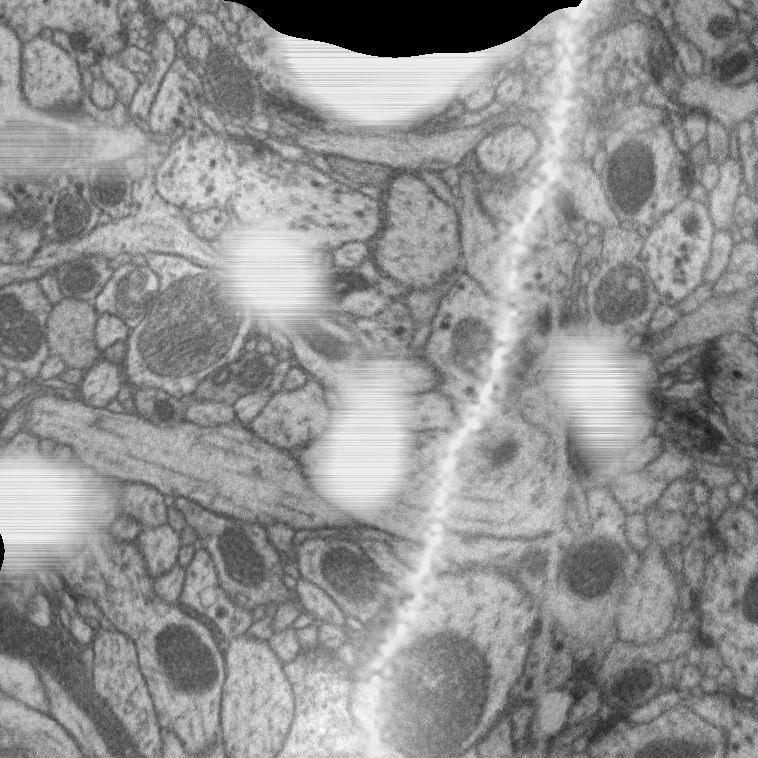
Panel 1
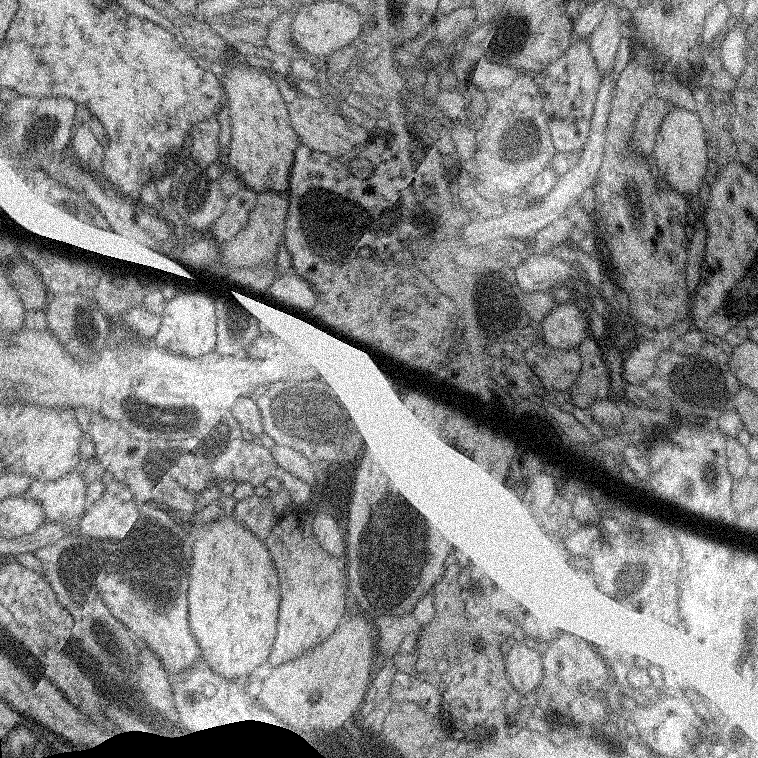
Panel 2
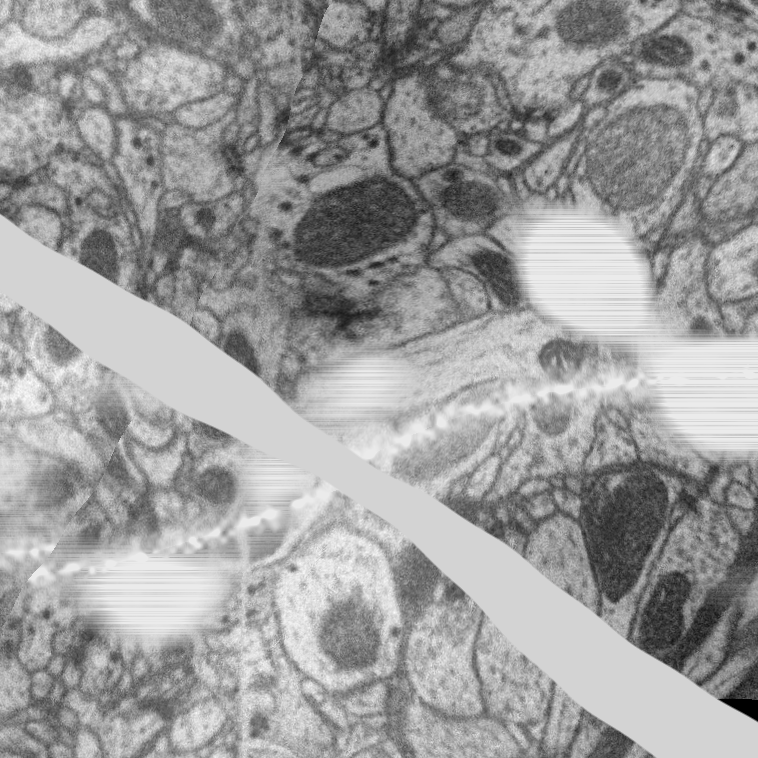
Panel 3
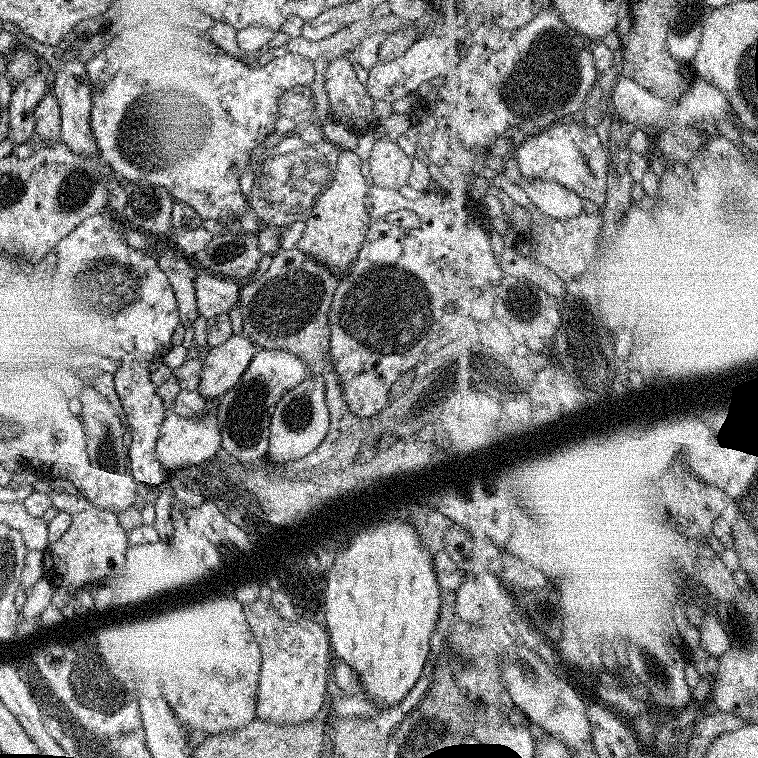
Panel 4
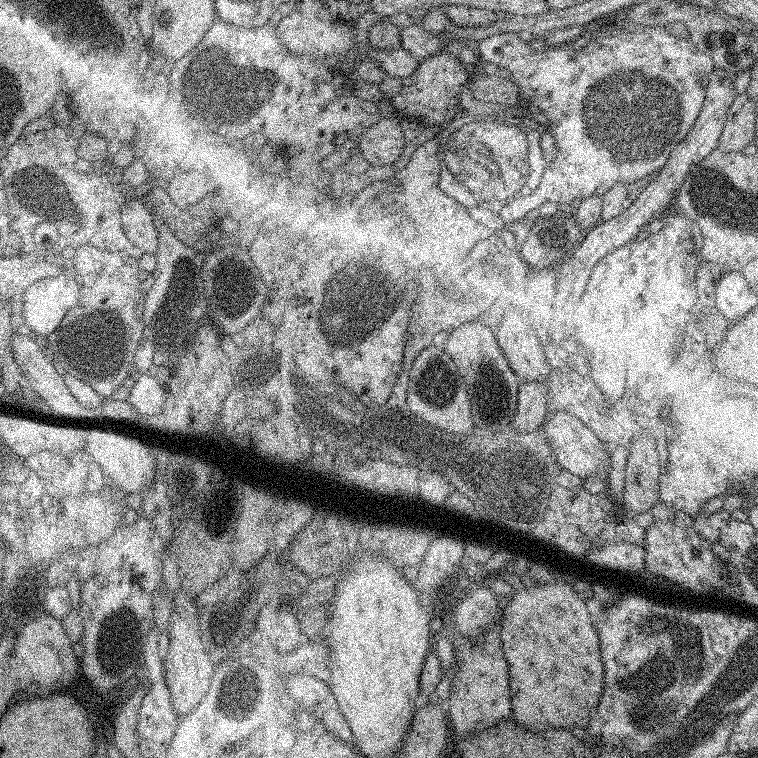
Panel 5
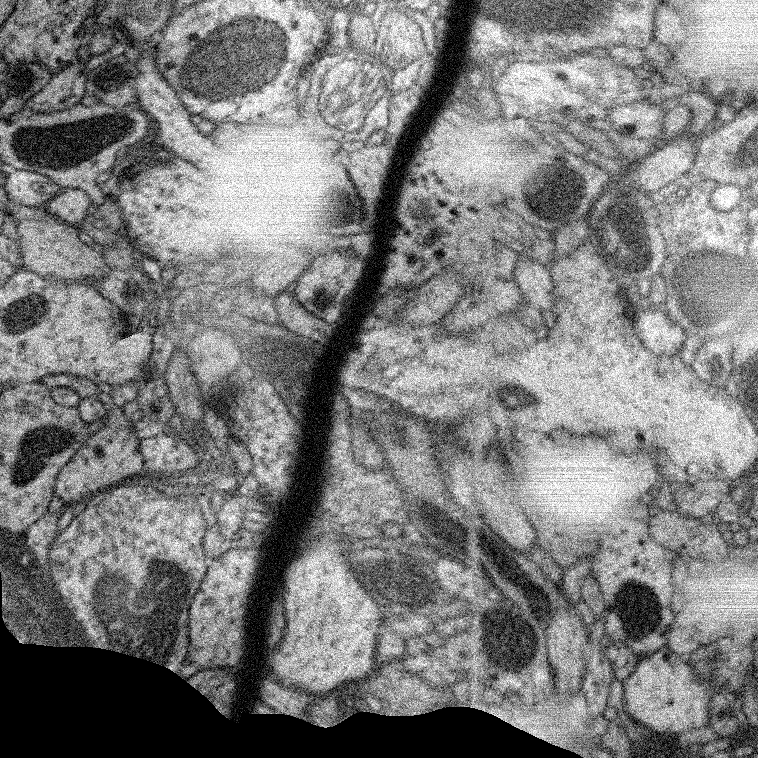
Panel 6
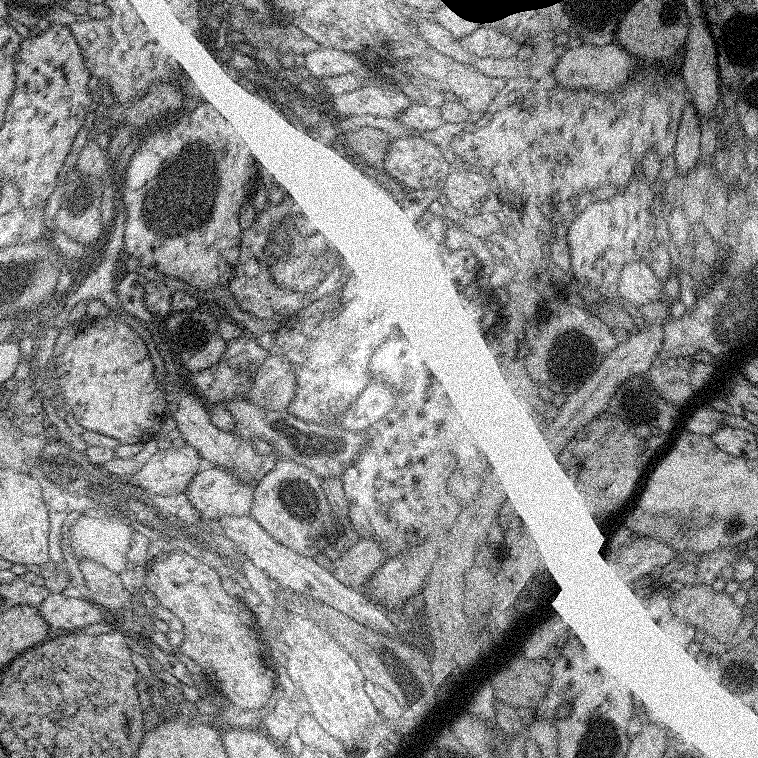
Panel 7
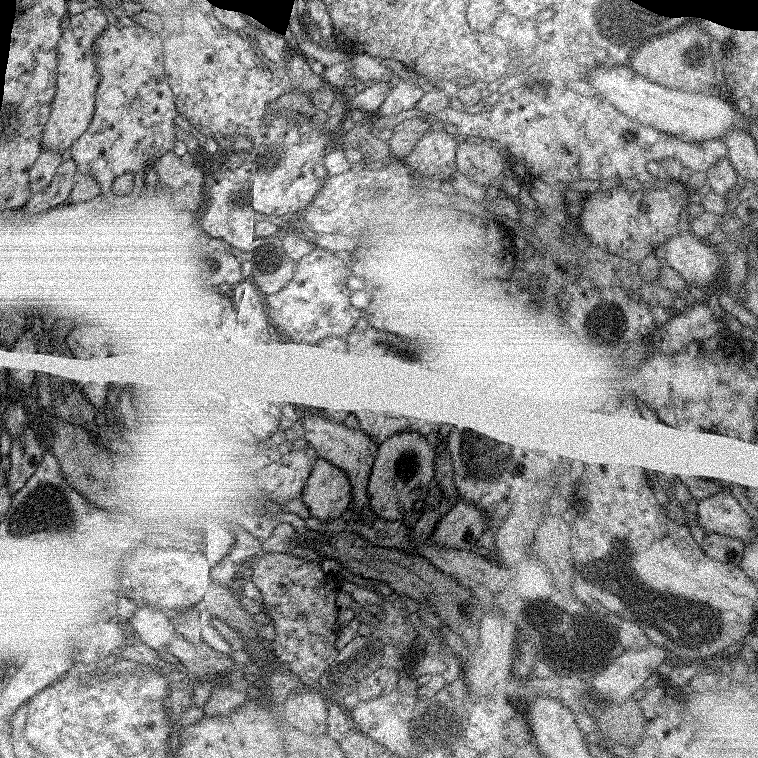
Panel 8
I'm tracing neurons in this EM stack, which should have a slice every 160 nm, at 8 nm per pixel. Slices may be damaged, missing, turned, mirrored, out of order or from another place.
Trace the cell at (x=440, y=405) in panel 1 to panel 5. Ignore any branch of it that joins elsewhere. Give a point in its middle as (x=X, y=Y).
(x=492, y=388)

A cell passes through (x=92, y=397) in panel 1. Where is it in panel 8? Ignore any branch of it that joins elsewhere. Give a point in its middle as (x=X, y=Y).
(x=52, y=542)

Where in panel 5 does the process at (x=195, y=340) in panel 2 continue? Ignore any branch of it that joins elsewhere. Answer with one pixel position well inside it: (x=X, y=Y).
(x=573, y=445)

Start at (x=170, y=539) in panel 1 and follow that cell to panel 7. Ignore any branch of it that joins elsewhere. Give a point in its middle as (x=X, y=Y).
(x=22, y=628)

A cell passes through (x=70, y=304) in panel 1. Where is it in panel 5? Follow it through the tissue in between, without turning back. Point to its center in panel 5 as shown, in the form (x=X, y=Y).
(x=751, y=353)

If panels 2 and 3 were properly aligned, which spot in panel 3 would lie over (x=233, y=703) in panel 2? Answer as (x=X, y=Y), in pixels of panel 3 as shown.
(x=528, y=731)

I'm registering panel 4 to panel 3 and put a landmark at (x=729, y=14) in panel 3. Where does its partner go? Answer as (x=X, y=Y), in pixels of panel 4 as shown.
(x=30, y=137)

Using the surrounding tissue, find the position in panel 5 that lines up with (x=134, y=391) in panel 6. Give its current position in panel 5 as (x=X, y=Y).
(x=693, y=510)

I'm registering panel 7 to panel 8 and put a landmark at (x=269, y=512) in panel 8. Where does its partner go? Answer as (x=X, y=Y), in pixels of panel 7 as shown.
(x=148, y=519)

